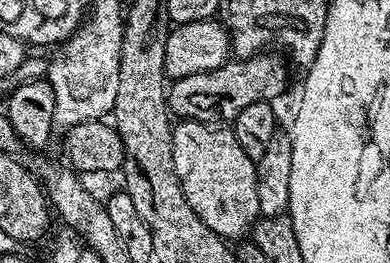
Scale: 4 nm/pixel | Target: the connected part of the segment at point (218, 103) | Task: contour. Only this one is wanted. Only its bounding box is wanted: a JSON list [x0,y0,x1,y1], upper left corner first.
[167,51,290,123]

